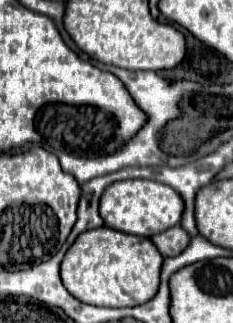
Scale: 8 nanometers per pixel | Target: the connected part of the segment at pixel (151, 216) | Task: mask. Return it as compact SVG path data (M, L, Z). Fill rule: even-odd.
M132 179L132 181L112 183L104 191L102 203L100 203L100 213L102 213L104 223L110 229L130 233L130 235L152 237L174 225L180 225L182 215L184 215L184 199L170 185L158 183L158 181L148 181L148 179Z

